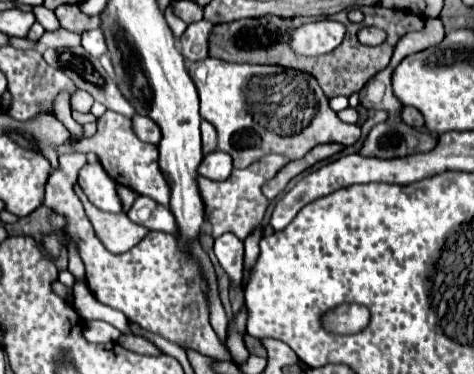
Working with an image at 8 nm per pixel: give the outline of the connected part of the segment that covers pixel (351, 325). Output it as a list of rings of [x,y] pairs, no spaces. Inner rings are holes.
[[[344,303],[340,309],[332,309],[332,313],[324,317],[324,325],[334,333],[356,333],[368,325],[368,319],[370,315],[366,307]]]

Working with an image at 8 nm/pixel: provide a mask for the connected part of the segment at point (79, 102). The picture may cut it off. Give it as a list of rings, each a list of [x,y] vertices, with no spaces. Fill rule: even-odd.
[[[78,91],[78,93],[72,97],[72,109],[82,111],[82,113],[88,113],[90,107],[92,107],[92,103],[94,103],[94,99],[92,99],[92,95],[88,95],[86,91]]]

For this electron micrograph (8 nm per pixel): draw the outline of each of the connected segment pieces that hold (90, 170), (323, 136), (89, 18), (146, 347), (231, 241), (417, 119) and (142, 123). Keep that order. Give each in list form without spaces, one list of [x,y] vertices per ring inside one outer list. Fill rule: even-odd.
[[[100,163],[84,165],[78,173],[78,183],[90,203],[102,211],[124,211],[122,199],[116,193],[116,183],[108,177]]]
[[[208,57],[204,61],[196,61],[190,65],[190,77],[196,77],[196,89],[200,95],[200,115],[210,121],[218,131],[218,149],[230,153],[234,157],[234,167],[244,169],[258,159],[280,153],[292,159],[302,159],[320,143],[342,143],[354,145],[360,139],[360,127],[348,125],[338,119],[338,115],[330,109],[328,97],[322,93],[322,107],[314,95],[314,89],[320,89],[314,75],[298,69],[288,69],[280,65],[250,65],[250,63],[228,63],[222,59]]]
[[[60,5],[56,9],[56,17],[64,29],[76,31],[76,33],[98,29],[102,25],[100,15],[86,15],[80,11],[78,5]]]
[[[122,335],[118,339],[118,343],[124,347],[124,349],[130,349],[134,353],[140,353],[140,355],[158,355],[158,347],[154,343],[150,343],[148,339],[144,337],[138,337],[138,335]]]
[[[222,235],[214,239],[214,253],[230,277],[230,283],[236,289],[242,289],[244,283],[244,243],[236,235]]]
[[[404,107],[404,109],[402,109],[402,119],[404,119],[410,127],[416,127],[416,129],[424,127],[424,117],[422,117],[422,113],[420,113],[418,109],[414,109],[414,107]]]
[[[138,115],[136,119],[132,119],[132,123],[134,123],[134,133],[138,135],[140,141],[152,143],[152,145],[160,143],[160,139],[162,139],[160,137],[160,127],[156,123],[152,123],[152,119]]]

